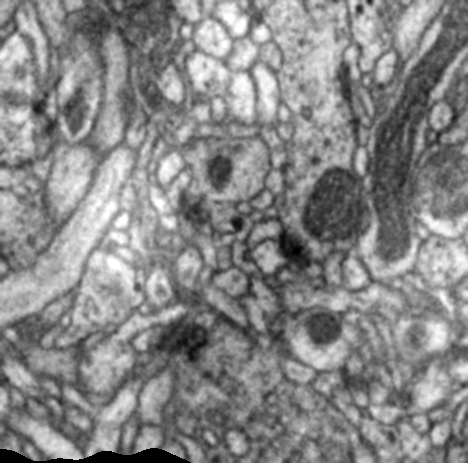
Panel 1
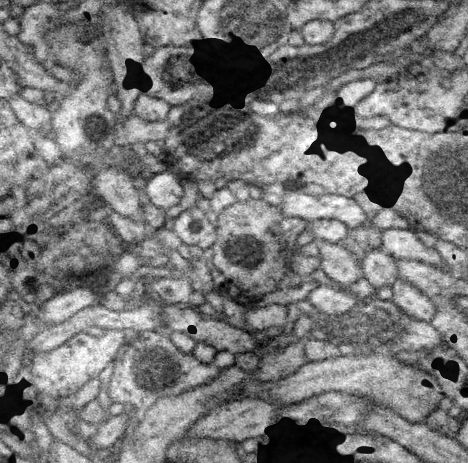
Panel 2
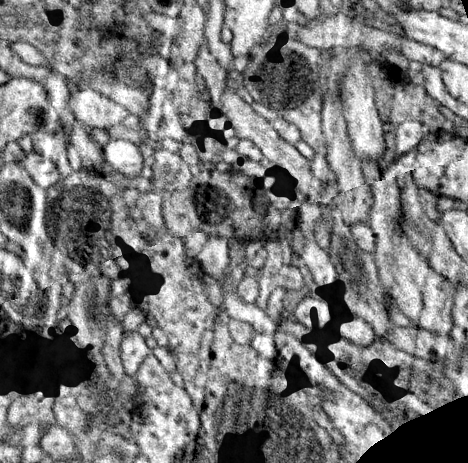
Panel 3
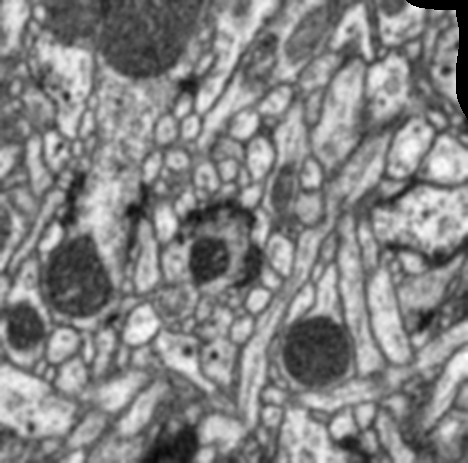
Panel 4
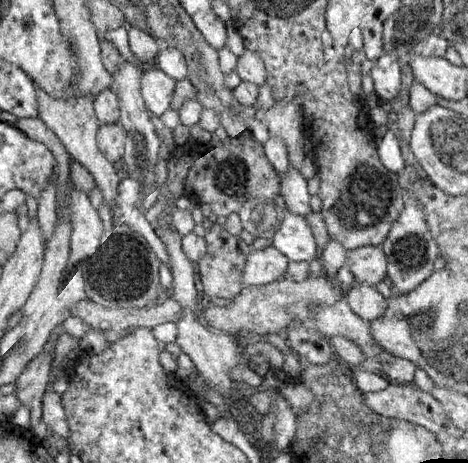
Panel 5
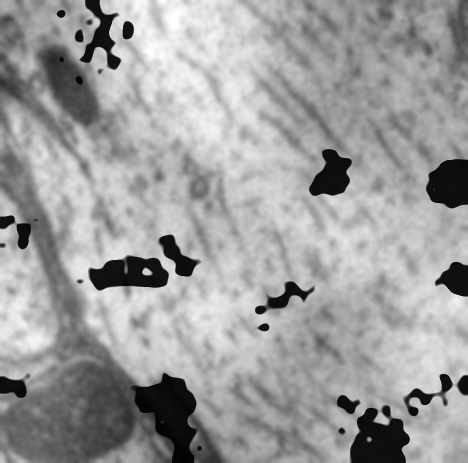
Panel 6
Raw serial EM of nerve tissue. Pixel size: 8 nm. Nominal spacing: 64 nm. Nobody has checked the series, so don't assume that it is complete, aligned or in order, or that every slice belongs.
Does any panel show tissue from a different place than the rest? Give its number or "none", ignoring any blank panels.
6

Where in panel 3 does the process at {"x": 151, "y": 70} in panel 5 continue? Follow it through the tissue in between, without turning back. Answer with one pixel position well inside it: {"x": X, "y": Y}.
{"x": 323, "y": 273}

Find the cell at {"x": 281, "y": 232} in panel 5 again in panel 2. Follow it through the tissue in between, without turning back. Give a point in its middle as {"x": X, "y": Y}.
{"x": 164, "y": 190}

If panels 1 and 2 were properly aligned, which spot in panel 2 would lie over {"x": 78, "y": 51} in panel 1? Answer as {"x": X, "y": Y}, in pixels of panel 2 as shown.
{"x": 387, "y": 414}

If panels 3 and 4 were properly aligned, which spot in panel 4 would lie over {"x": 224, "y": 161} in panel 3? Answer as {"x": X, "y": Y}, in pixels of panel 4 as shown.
{"x": 234, "y": 295}

